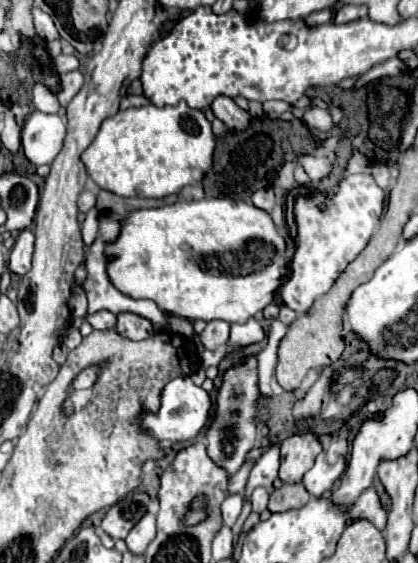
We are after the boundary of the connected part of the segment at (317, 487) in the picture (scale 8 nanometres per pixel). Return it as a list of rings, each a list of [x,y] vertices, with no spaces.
[[[320,452],[320,454],[318,454],[318,458],[316,458],[316,464],[312,466],[312,470],[308,470],[308,472],[306,472],[306,476],[304,476],[304,480],[302,480],[302,484],[306,486],[306,490],[308,490],[312,496],[322,496],[326,490],[330,490],[330,488],[332,488],[332,484],[342,476],[347,466],[347,461],[344,456],[340,456],[338,460],[333,465],[328,466],[328,468],[327,461],[324,468],[324,459],[324,454]]]

